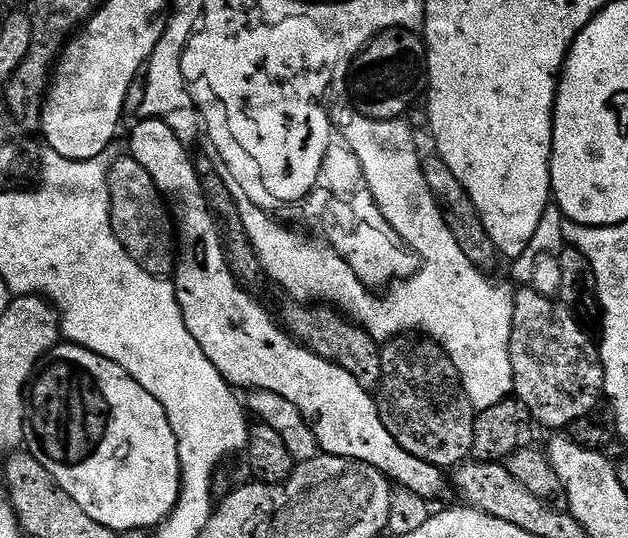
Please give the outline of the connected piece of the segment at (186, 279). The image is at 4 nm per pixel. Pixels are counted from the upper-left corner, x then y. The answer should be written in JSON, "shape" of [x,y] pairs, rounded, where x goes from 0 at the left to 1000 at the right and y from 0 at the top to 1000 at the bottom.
{"shape":[[[255,219],[223,223],[204,257],[202,284],[213,297],[220,297],[220,305],[226,305],[232,320],[239,320],[239,335],[245,335],[261,374],[271,385],[283,437],[277,561],[303,625],[315,632],[318,656],[330,662],[341,684],[347,684],[365,717],[384,727],[389,723],[389,729],[428,725],[443,729],[443,736],[455,736],[455,743],[462,743],[462,751],[468,751],[468,758],[475,758],[475,766],[481,766],[481,773],[497,786],[497,801],[514,842],[589,862],[608,875],[618,894],[632,905],[693,929],[705,914],[707,896],[710,903],[709,875],[691,862],[678,862],[678,855],[666,855],[666,848],[653,848],[653,840],[646,840],[646,833],[640,833],[634,818],[627,818],[627,810],[611,805],[600,742],[583,721],[576,721],[576,714],[570,714],[570,706],[564,706],[564,699],[557,699],[551,684],[538,684],[538,677],[525,677],[525,669],[513,669],[513,662],[495,658],[486,643],[479,643],[438,589],[422,576],[420,567],[379,528],[363,496],[357,444],[350,441],[350,428],[344,422],[341,401],[328,379],[312,303],[307,288],[299,288],[299,279],[296,266]]]}

